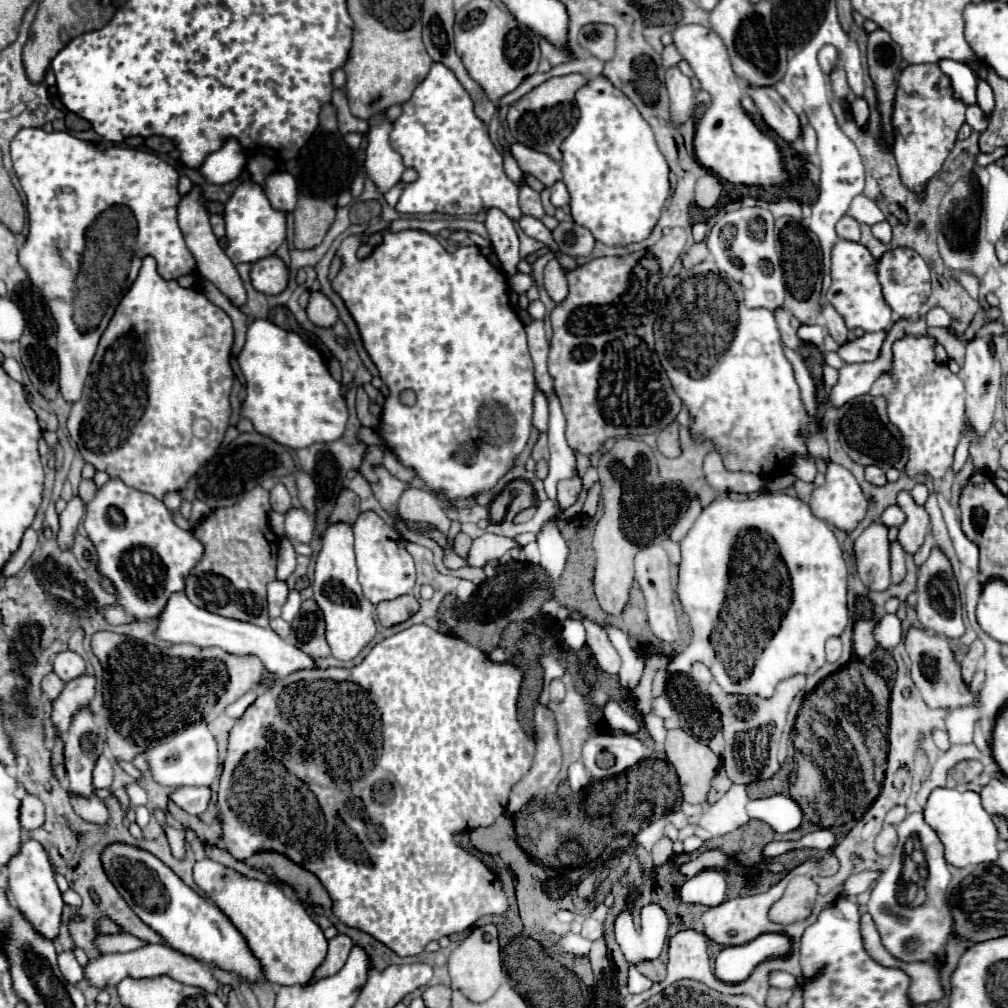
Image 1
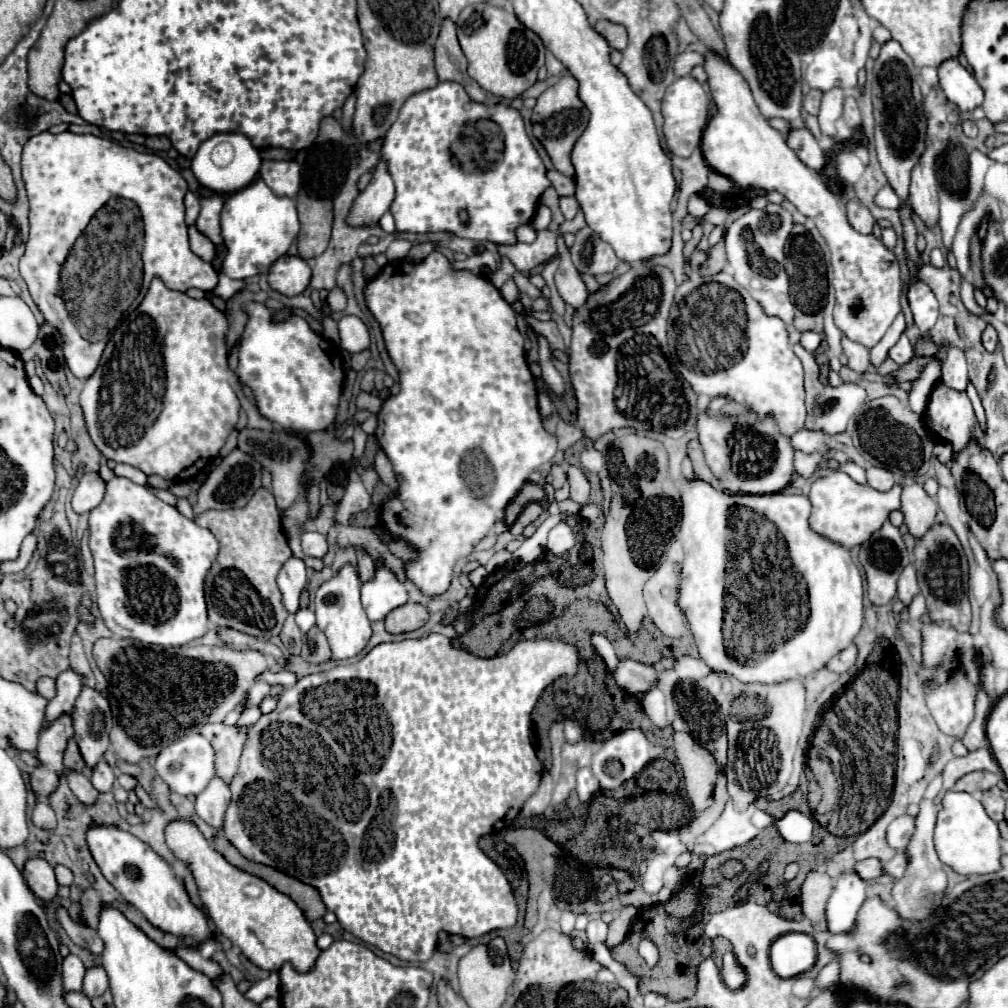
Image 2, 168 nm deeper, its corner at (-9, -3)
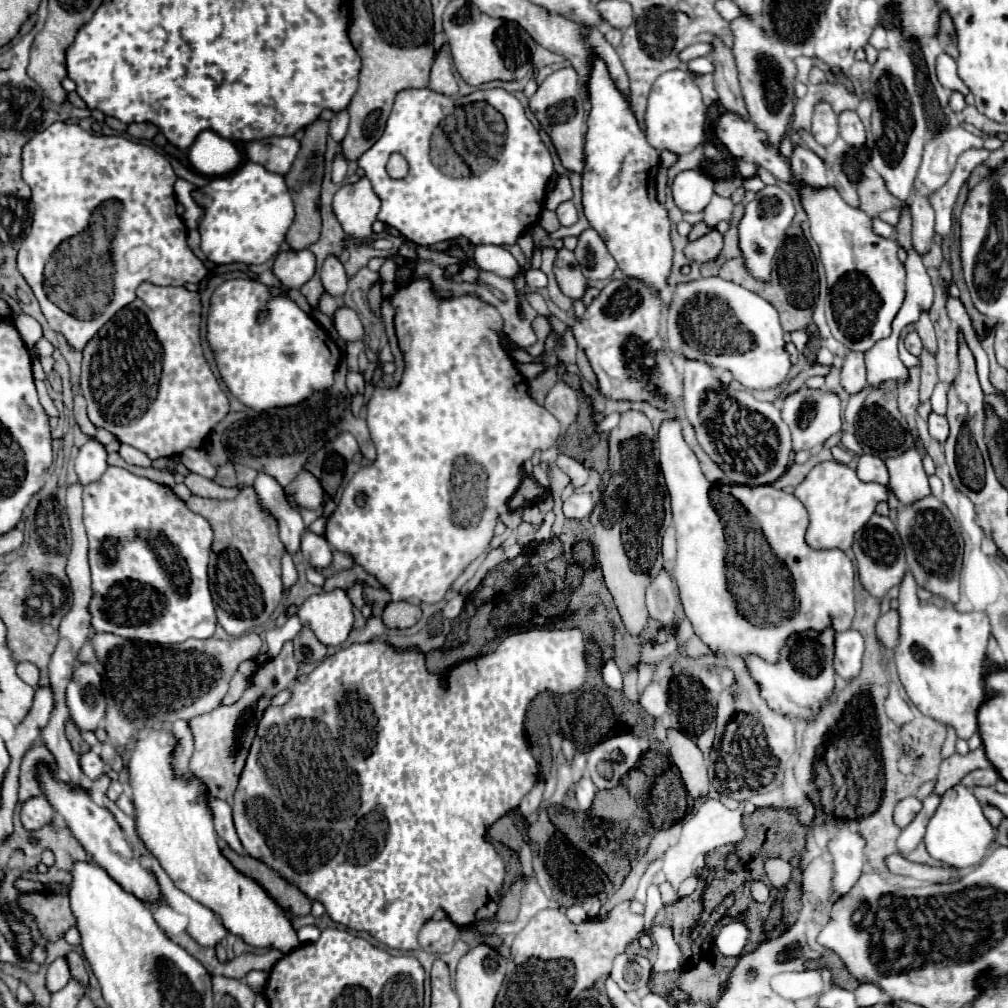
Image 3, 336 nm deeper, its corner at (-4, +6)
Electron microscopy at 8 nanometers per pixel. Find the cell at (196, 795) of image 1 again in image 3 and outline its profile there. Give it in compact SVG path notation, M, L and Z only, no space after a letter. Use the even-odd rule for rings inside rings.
M207 794L207 806L211 810L211 816L213 816L213 824L215 824L215 830L217 834L239 854L243 854L243 846L237 838L237 832L233 828L233 818L231 818L231 806L211 794Z

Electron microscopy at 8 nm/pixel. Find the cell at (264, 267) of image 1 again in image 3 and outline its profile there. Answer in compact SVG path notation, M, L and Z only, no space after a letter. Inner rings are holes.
M309 250L279 252L273 264L273 274L285 288L301 288L315 274L315 256Z

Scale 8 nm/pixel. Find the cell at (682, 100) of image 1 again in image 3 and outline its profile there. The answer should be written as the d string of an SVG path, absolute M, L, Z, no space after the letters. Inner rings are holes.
M671 70L659 76L649 94L649 104L645 112L645 136L653 148L659 152L669 150L675 154L687 154L705 142L705 116L707 108L701 100L701 90L695 84L695 76L683 70ZM649 128L649 134L647 134Z

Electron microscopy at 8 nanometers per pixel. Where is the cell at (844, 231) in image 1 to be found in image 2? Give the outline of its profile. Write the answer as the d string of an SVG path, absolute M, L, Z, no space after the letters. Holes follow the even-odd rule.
M850 199L846 203L846 209L848 209L848 221L852 223L852 227L856 227L856 231L860 233L872 231L874 219L872 219L872 213L864 205L860 205L856 199Z

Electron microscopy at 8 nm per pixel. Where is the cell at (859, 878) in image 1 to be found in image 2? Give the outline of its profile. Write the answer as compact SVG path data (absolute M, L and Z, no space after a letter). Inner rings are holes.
M898 851L892 861L884 863L884 871L886 871L886 875L890 875L894 879L900 879L900 875L904 875L904 871L906 871L906 865L908 865L906 851Z

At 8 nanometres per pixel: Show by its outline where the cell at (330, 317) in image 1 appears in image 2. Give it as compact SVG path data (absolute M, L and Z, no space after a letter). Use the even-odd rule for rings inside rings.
M332 287L328 293L328 305L332 311L344 311L346 307L346 295L340 287Z

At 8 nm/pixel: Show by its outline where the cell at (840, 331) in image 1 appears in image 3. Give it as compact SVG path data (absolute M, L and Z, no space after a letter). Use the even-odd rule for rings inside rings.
M849 350L841 368L841 384L847 392L855 394L859 392L867 380L865 380L865 362L863 362L863 352Z

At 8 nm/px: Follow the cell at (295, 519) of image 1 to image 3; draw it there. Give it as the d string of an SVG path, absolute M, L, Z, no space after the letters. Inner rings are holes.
M305 532L301 538L301 552L305 560L315 566L317 570L323 570L331 564L331 546L323 536L317 536L313 532Z

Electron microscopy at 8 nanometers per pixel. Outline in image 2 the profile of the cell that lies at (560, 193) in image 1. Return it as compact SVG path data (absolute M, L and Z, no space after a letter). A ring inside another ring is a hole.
M562 197L560 199L560 209L562 209L566 219L574 219L574 215L578 211L578 201L574 197Z

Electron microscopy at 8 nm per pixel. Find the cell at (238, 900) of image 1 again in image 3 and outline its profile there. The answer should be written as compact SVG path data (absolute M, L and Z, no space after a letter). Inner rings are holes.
M153 730L153 732L149 732L147 738L139 740L133 748L133 756L129 760L127 772L131 778L133 802L137 806L139 838L159 858L161 866L173 878L173 882L185 894L189 894L197 902L203 902L203 906L211 906L211 910L215 910L215 914L219 914L223 926L227 926L227 930L231 934L243 938L245 944L255 946L255 948L277 948L283 954L299 948L301 942L299 942L297 932L295 932L291 920L287 918L285 910L281 906L275 906L275 902L271 902L271 898L267 898L267 890L263 890L263 886L259 886L257 882L251 882L251 878L247 878L245 874L239 874L239 870L235 870L235 866L231 866L231 862L227 862L227 858L221 854L219 844L217 844L217 834L215 834L215 828L211 822L211 812L205 802L205 794L209 790L201 778L185 780L185 778L173 776L173 770L169 766L169 752L171 752L173 744L175 744L173 738L167 744L161 744L159 732Z

